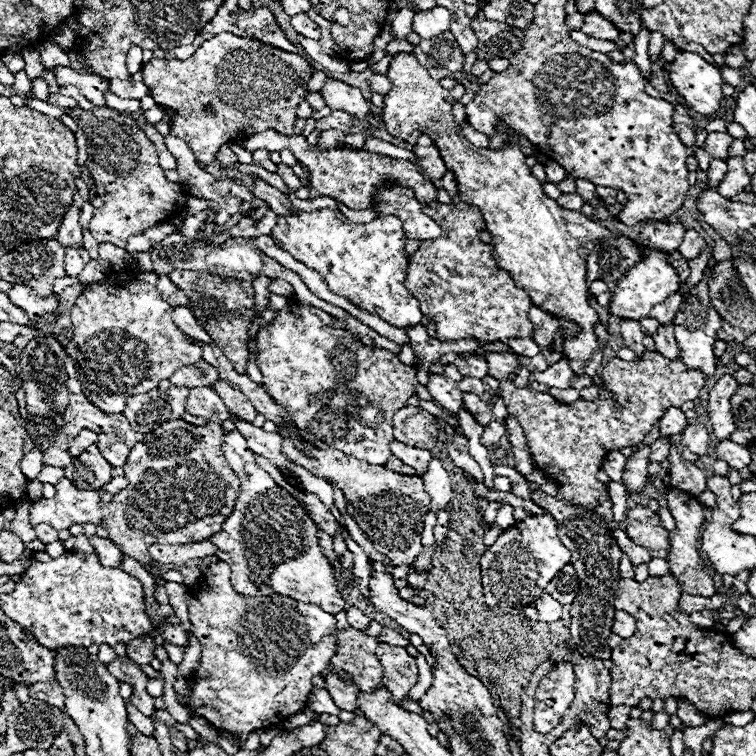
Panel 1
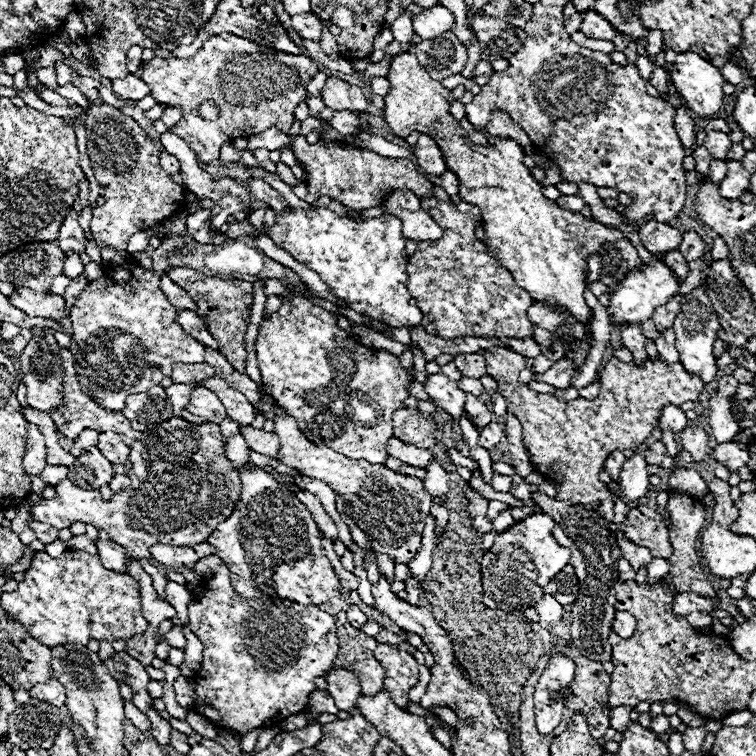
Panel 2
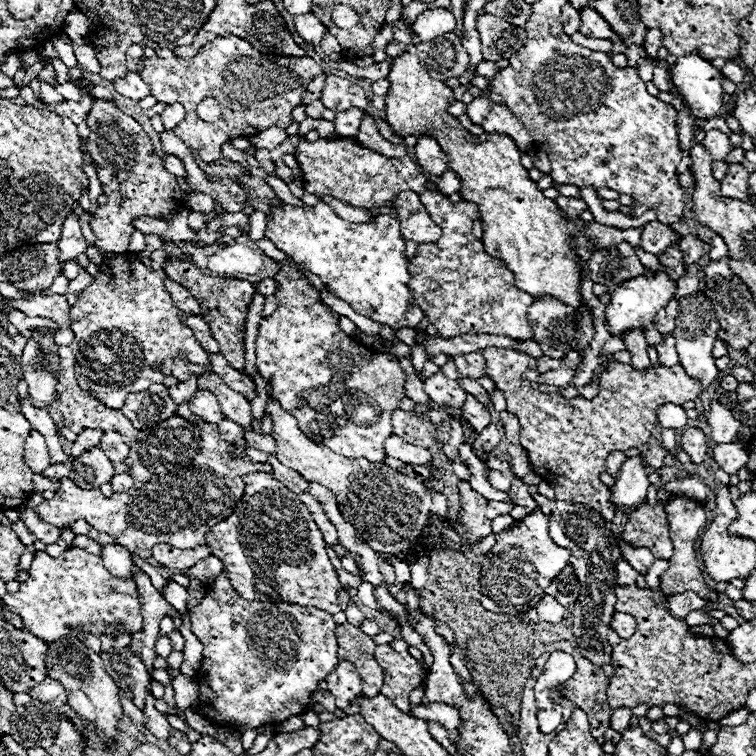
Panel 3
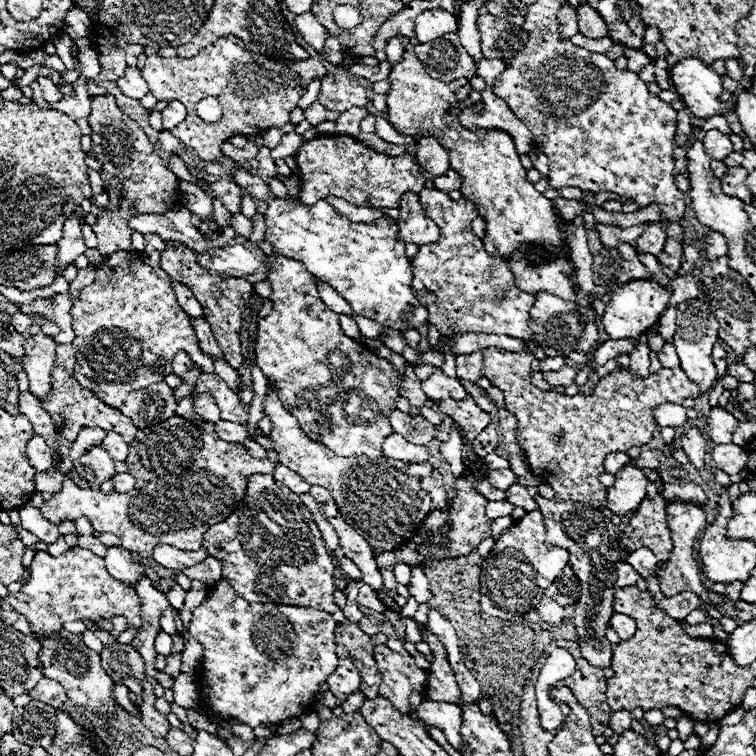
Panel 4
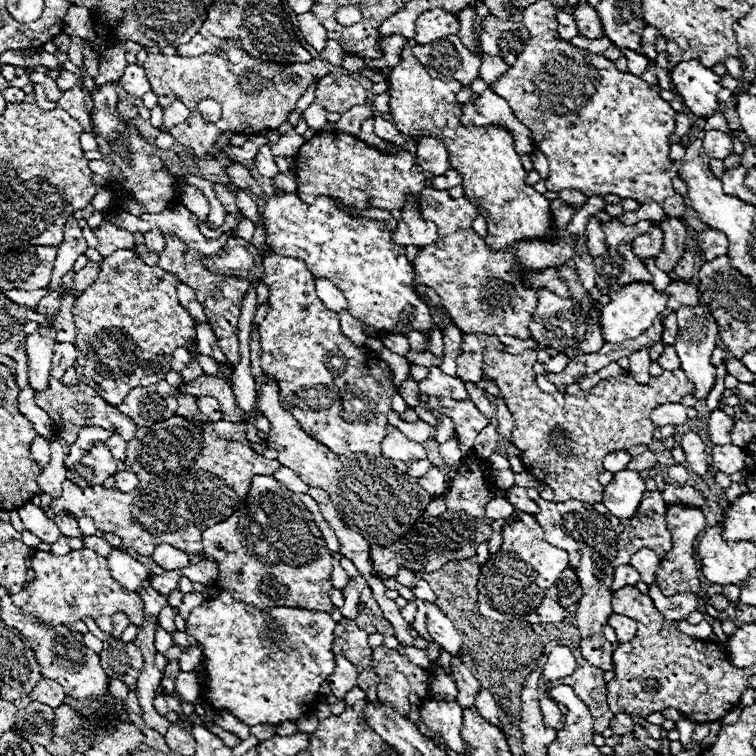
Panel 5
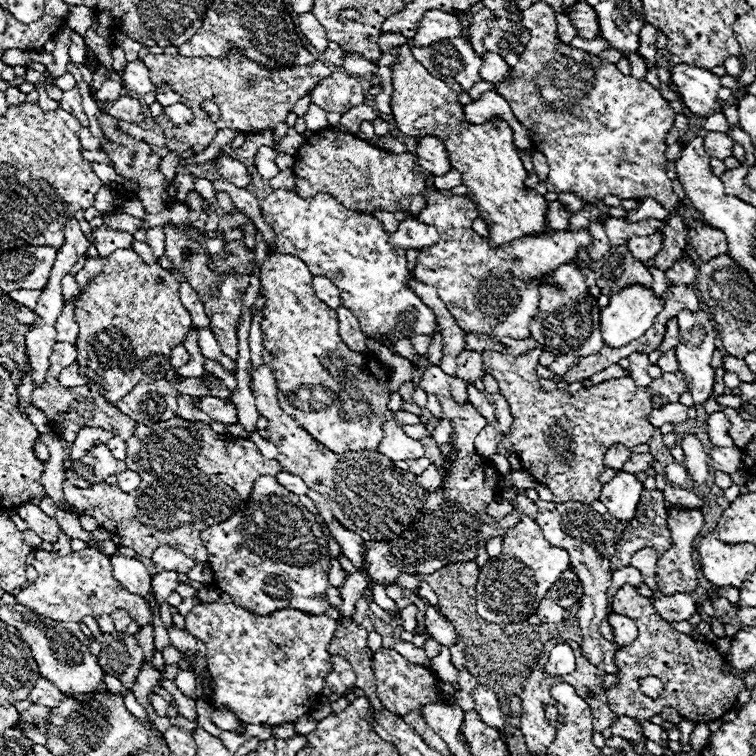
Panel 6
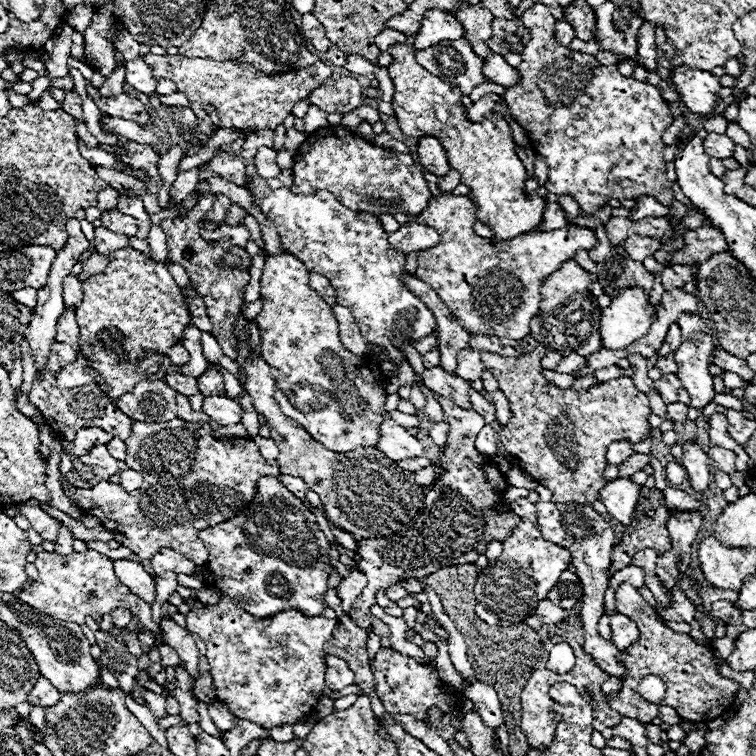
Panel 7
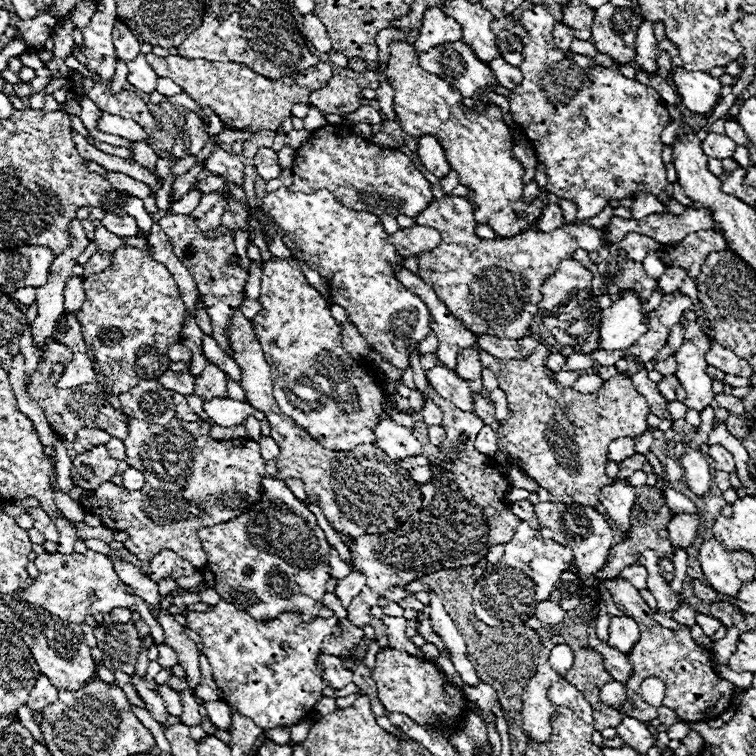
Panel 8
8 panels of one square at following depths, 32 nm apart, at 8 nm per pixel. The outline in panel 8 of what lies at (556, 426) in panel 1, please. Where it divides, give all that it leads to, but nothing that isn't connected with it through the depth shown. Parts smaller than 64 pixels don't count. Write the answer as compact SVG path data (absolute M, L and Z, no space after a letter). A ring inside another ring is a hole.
M542 344L524 360L502 360L480 350L484 368L496 374L510 408L508 418L498 426L498 440L514 464L550 492L552 502L576 502L594 508L602 488L614 484L614 478L604 472L608 444L616 438L638 438L646 430L648 402L622 374L606 380L604 390L594 394L564 390L554 384L552 370L546 368L548 356L550 352ZM664 376L656 386L658 386L658 390L660 390L660 394L668 400L668 402L672 402L672 400L676 400L676 394L674 394L674 386L678 384L678 378L676 376Z

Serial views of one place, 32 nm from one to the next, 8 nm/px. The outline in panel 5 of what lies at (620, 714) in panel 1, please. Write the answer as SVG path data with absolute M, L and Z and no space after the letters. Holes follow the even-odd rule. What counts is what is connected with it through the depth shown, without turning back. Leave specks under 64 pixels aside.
M616 714L614 720L610 722L610 728L614 734L620 734L620 736L634 734L634 720L628 714Z

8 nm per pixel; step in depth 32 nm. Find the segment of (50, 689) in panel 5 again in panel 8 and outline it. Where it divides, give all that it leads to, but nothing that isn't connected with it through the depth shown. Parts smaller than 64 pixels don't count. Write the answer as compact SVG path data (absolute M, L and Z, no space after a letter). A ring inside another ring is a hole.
M40 676L34 690L30 692L30 698L28 698L28 708L32 712L38 712L42 710L44 706L52 704L58 700L58 690L54 686L50 686L50 680L46 676Z

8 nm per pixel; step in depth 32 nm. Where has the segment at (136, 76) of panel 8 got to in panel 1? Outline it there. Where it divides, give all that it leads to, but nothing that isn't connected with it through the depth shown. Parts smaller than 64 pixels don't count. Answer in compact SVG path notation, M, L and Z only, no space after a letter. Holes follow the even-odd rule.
M132 78L128 80L110 80L110 90L120 96L120 98L130 98L130 100L140 100L144 96L148 96L148 88L144 82L132 82Z

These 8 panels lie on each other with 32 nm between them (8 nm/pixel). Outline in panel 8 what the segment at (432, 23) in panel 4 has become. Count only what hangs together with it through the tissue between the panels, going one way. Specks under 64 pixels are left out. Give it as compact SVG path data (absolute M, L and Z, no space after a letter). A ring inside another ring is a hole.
M428 8L422 22L420 38L414 42L414 48L418 52L426 52L430 48L436 48L446 42L456 42L462 38L460 24L446 16L440 8Z

